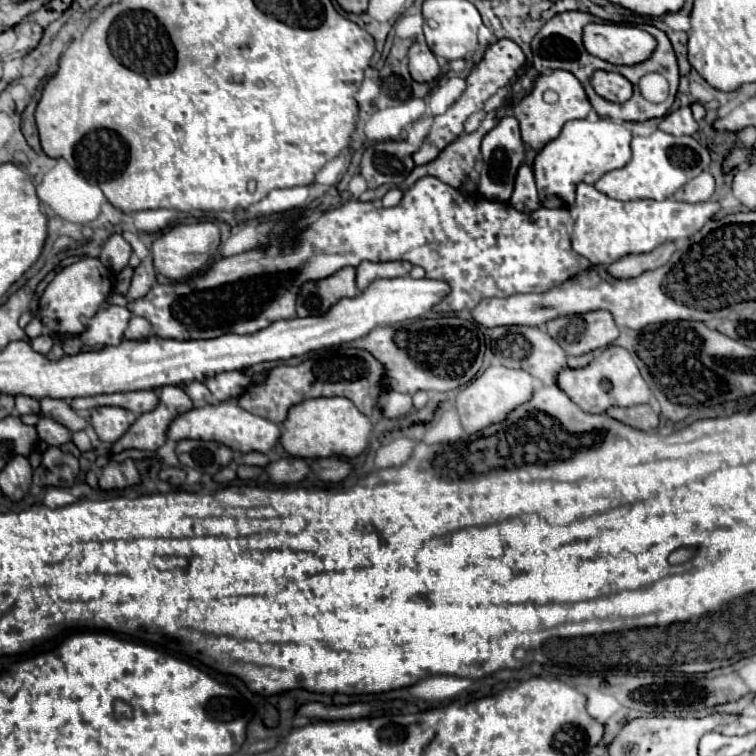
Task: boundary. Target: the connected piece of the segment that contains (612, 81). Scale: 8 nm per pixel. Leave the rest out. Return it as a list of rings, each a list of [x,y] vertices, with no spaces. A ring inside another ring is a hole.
[[[596,71],[592,77],[592,87],[608,101],[628,101],[632,95],[632,83],[618,73]]]

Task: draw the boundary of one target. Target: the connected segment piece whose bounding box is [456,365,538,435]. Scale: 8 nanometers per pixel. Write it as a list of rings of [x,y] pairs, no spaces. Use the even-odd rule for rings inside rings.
[[[502,365],[488,367],[478,379],[474,379],[468,387],[464,387],[456,397],[456,409],[460,415],[460,423],[468,435],[482,431],[484,427],[502,421],[514,407],[526,403],[536,389],[536,379],[520,369],[508,369]]]

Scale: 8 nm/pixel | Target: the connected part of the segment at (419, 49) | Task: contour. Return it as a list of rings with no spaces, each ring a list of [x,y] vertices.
[[[414,43],[408,51],[408,67],[410,67],[410,75],[414,81],[424,81],[430,83],[438,77],[440,67],[436,63],[434,53],[428,49],[426,43]]]

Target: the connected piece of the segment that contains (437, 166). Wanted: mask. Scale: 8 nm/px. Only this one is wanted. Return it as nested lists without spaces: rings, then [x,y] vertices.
[[[496,111],[486,113],[486,117],[482,119],[480,127],[470,133],[470,135],[460,135],[454,143],[450,143],[434,161],[430,161],[428,165],[416,167],[408,181],[404,181],[404,189],[412,187],[420,177],[432,175],[440,181],[444,181],[450,187],[460,189],[464,179],[470,175],[470,171],[474,169],[476,157],[480,155],[480,141],[482,137],[498,123],[498,115]]]

